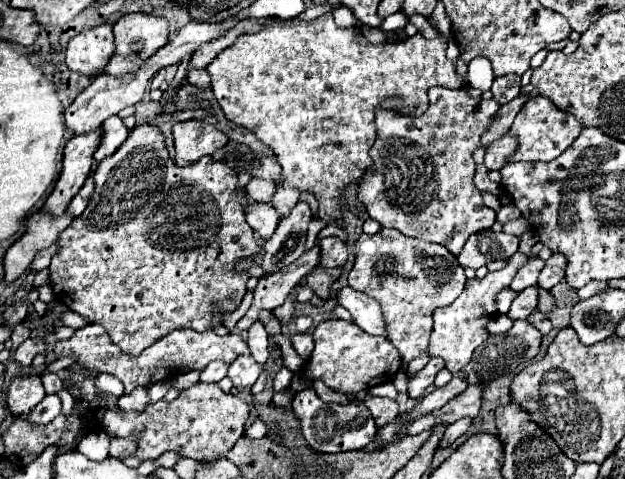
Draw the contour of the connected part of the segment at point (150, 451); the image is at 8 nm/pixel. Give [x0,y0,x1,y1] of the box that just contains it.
[101,384,249,462]

